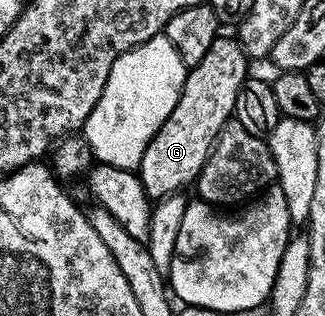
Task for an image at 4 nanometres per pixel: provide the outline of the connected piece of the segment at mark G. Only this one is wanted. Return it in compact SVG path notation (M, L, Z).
M217 36L214 44L210 44L210 52L206 52L198 65L185 73L178 104L174 104L168 119L148 142L138 167L138 175L145 193L152 200L183 191L183 186L191 187L195 183L218 132L233 117L238 88L242 88L244 79L250 74L250 59L235 37L224 37Z

